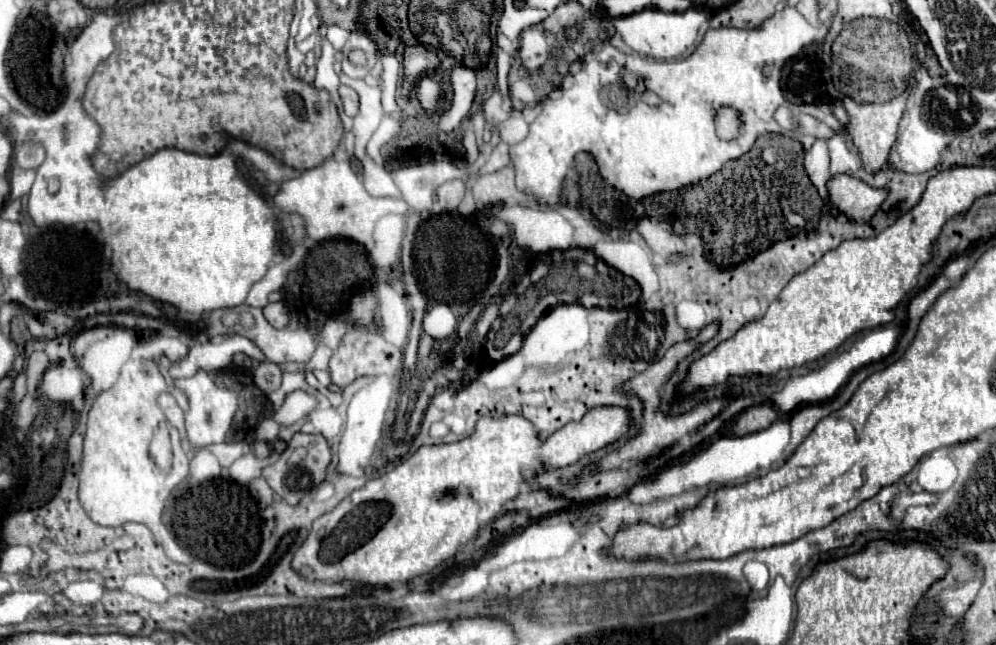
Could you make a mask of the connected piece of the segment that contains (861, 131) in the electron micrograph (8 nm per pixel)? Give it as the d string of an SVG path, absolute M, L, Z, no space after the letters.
M905 90L899 98L893 98L891 102L881 102L881 104L871 104L871 102L859 104L853 98L843 98L843 106L849 114L849 124L847 124L845 130L851 134L855 146L859 148L863 168L869 174L879 172L889 160L889 152L891 152L891 148L895 144L895 138L897 138L897 128L899 128L899 120L903 116L903 110L905 110L907 96L909 96L909 92Z

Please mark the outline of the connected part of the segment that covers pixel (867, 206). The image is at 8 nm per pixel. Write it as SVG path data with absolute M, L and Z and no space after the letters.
M835 174L827 182L827 190L833 204L855 222L869 222L887 198L887 190L875 190L847 174Z

